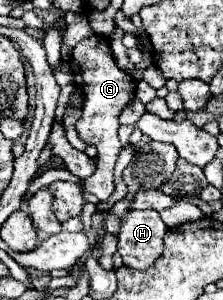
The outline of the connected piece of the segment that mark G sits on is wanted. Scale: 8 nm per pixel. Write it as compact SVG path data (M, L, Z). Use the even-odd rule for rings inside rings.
M95 32L73 48L71 64L73 64L71 66L73 68L73 82L85 96L83 114L79 118L77 132L79 132L81 140L97 146L97 168L95 168L93 176L87 178L85 192L97 196L99 202L107 202L115 190L113 166L115 166L117 156L123 148L123 144L119 142L119 136L117 136L117 130L119 130L117 116L135 98L135 80L127 72L123 72L121 68L115 66L107 38L97 36Z

